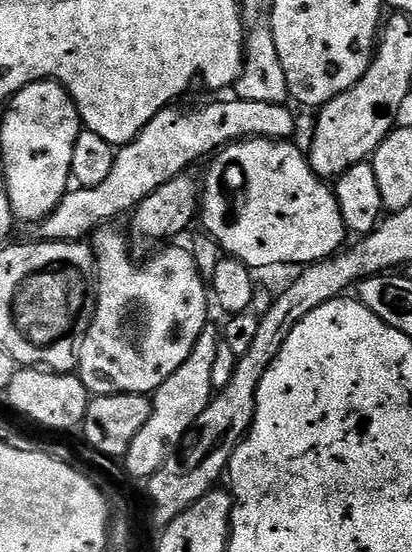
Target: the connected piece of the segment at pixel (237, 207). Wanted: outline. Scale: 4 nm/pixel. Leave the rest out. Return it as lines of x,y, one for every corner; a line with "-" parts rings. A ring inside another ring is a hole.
267,138
232,142
210,159
211,167
201,178
202,229
217,240
224,255
236,258
255,272
266,266
306,268
312,262
323,262
340,253
349,238
334,189
313,172
308,155
304,151
302,154
295,144
291,140
271,142

